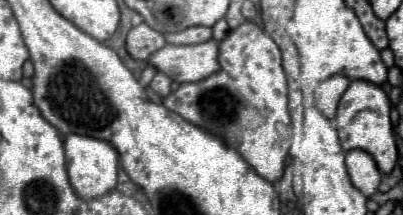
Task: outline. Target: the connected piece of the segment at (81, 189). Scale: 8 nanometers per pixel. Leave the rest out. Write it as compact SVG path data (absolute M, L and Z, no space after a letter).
M69 134L65 136L65 160L69 182L81 198L99 198L117 186L119 154L109 142L81 134Z

